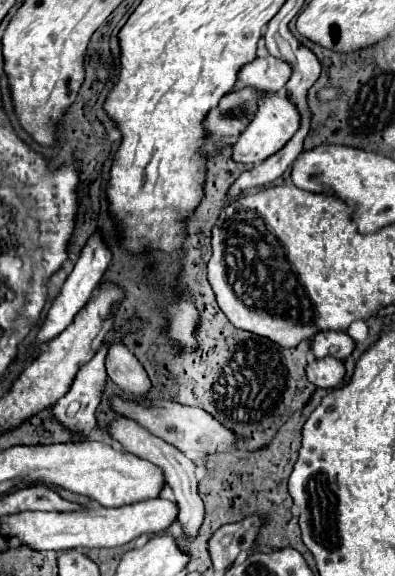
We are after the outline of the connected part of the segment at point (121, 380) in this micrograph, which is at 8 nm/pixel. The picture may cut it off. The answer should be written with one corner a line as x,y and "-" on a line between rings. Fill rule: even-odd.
112,341
106,355
106,371
108,377
128,395
140,399
150,389
150,379
144,373
140,361
128,351
126,345

